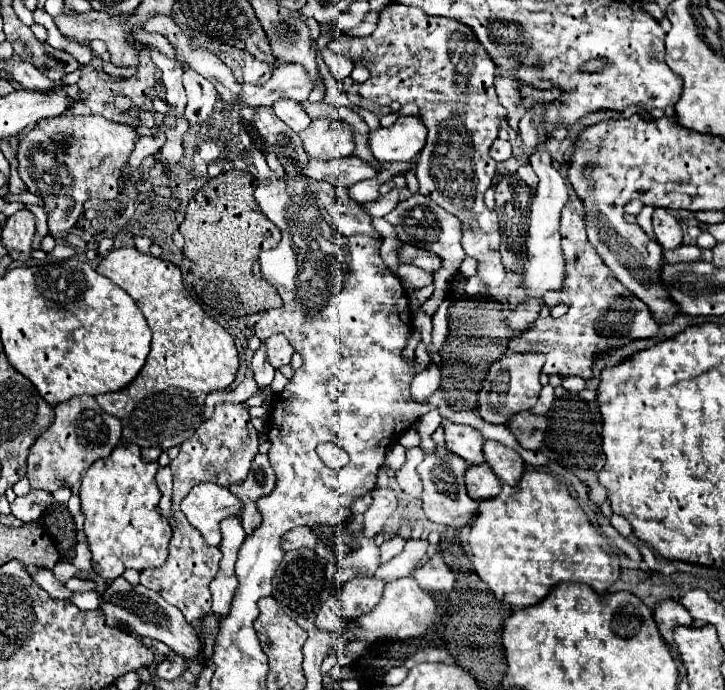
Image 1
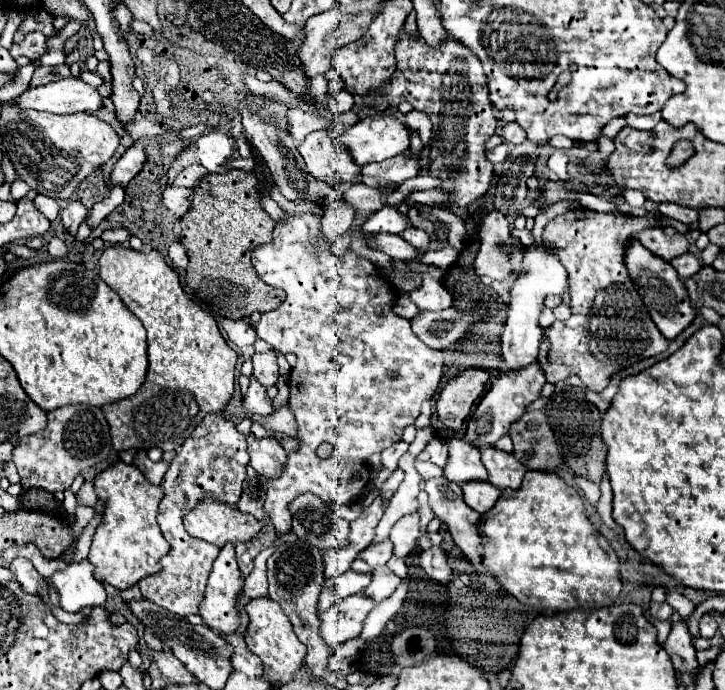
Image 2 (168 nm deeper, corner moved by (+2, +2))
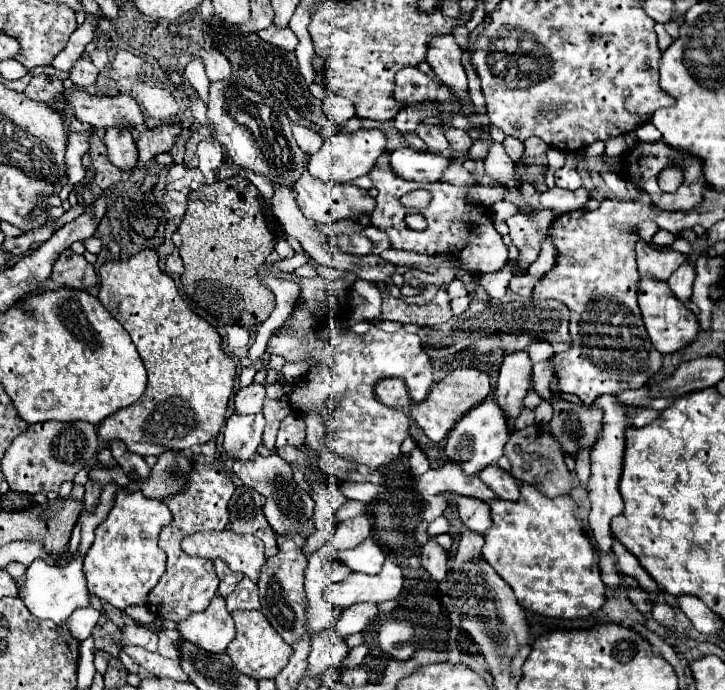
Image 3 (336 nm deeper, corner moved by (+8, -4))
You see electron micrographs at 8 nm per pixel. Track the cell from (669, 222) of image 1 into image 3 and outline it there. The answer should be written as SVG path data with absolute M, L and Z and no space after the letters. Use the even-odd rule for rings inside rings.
M638 241L636 243L636 261L638 261L640 275L650 275L660 281L666 281L686 261L686 255L682 255L678 251L660 253L660 251L652 249L646 241Z

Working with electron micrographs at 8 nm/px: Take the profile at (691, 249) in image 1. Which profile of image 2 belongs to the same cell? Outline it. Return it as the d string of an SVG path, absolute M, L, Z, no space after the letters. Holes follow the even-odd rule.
M684 253L682 257L676 257L672 261L672 267L676 269L680 279L690 279L694 273L698 273L702 269L702 263L694 253Z

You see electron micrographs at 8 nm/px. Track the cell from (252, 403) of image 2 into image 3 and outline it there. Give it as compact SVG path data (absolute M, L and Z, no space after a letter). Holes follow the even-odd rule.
M234 413L226 421L224 429L224 449L230 457L236 459L250 459L258 445L262 443L262 433L266 427L266 419L262 413L254 415L240 415Z

